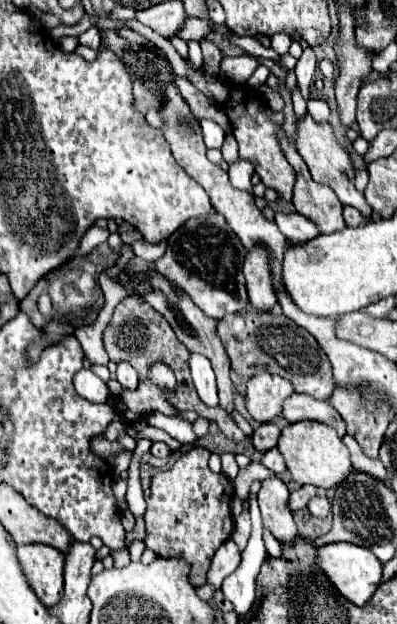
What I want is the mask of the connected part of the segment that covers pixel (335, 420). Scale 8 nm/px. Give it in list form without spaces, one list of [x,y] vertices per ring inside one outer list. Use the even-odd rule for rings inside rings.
[[[292,394],[290,398],[286,398],[284,406],[282,406],[282,416],[288,422],[298,422],[298,420],[314,420],[314,422],[322,422],[332,426],[338,436],[344,436],[344,420],[340,418],[340,414],[322,400],[314,400],[306,394]]]

